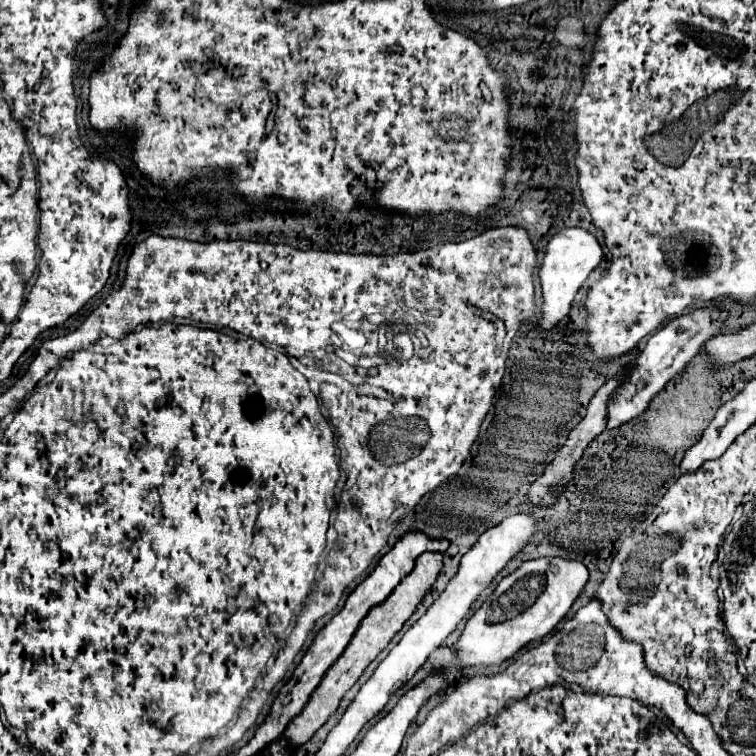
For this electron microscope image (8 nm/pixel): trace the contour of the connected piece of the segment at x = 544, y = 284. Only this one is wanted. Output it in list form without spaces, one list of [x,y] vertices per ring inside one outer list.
[[[567,228],[557,232],[547,248],[545,248],[545,258],[539,268],[539,280],[541,280],[541,296],[543,296],[543,308],[537,326],[541,330],[553,330],[567,314],[571,308],[571,302],[581,288],[581,284],[587,280],[591,270],[603,260],[603,248],[597,242],[593,234],[589,234],[583,228]]]

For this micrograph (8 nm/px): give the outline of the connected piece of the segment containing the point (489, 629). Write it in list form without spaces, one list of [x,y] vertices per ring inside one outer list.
[[[555,556],[523,562],[515,572],[511,572],[497,584],[495,592],[467,620],[455,644],[455,668],[465,670],[501,664],[503,660],[513,658],[525,644],[547,636],[569,612],[587,580],[589,570],[577,560]]]

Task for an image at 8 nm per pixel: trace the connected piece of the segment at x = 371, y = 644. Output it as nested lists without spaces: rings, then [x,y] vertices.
[[[425,552],[417,558],[415,568],[411,570],[411,574],[407,574],[397,586],[395,592],[383,602],[377,604],[375,608],[371,608],[371,612],[363,618],[363,622],[359,624],[357,632],[353,634],[349,646],[345,648],[345,652],[337,658],[337,662],[327,670],[327,674],[323,676],[321,684],[315,688],[315,692],[311,694],[309,702],[305,704],[305,708],[301,710],[301,714],[297,714],[285,728],[285,738],[289,740],[289,744],[293,748],[301,748],[325,722],[327,718],[337,710],[343,694],[359,680],[359,676],[363,674],[363,670],[375,660],[375,656],[391,642],[391,638],[403,628],[403,624],[407,622],[407,618],[415,612],[417,604],[421,602],[421,598],[427,594],[427,590],[433,586],[437,574],[441,572],[443,566],[443,554],[439,552]]]

